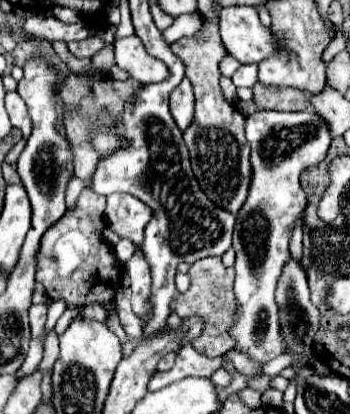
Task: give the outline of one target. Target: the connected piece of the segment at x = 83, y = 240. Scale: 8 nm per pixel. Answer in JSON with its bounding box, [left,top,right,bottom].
[36,188,128,342]

